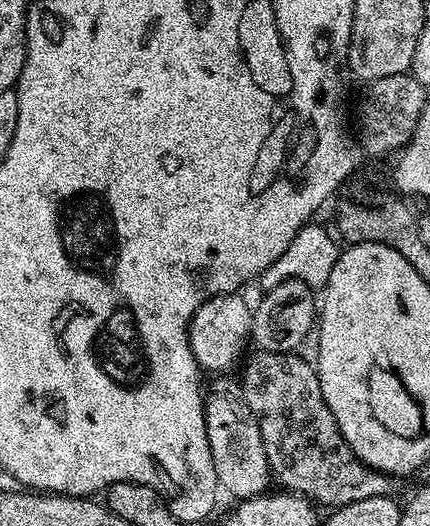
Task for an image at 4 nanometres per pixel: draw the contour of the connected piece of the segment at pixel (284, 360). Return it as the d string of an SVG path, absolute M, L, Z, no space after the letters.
M295 352L254 353L256 356L243 368L243 401L249 406L261 430L261 442L265 446L270 475L280 480L288 492L307 497L316 505L324 504L327 510L345 506L349 502L361 502L364 498L394 497L400 481L394 476L373 470L351 453L325 398L321 394L319 374L310 359L302 360Z

